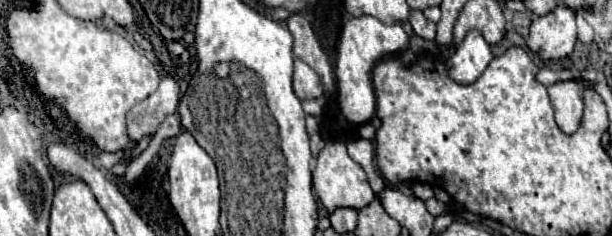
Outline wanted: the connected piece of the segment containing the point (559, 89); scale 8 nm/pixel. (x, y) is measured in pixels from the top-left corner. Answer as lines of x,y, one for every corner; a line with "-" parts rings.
558,82
548,88
556,112
556,124
566,134
574,134
574,130
578,130
580,126
584,110
582,94
586,88
590,88
590,84
586,82

